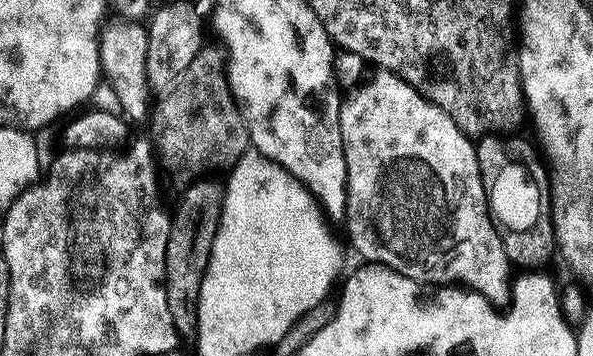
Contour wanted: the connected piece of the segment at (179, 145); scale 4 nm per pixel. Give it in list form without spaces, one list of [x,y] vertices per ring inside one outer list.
[[[207,43],[201,51],[197,51],[193,63],[189,63],[189,67],[181,71],[181,79],[177,79],[175,86],[162,94],[163,102],[158,108],[157,106],[154,108],[149,117],[150,124],[155,124],[153,141],[161,156],[162,164],[164,166],[167,164],[173,172],[180,173],[181,176],[187,177],[186,179],[198,178],[206,174],[203,173],[206,169],[217,169],[221,165],[224,167],[234,165],[244,153],[248,152],[251,145],[251,136],[247,130],[243,110],[232,95],[231,84],[227,81],[229,57],[218,44],[216,45]]]

